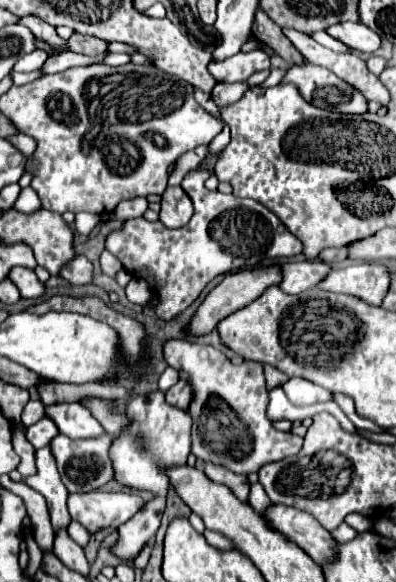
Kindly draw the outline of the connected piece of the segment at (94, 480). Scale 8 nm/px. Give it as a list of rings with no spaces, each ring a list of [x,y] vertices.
[[[58,434],[52,440],[50,450],[54,452],[58,472],[62,476],[64,486],[68,488],[68,492],[92,492],[112,480],[112,464],[108,458],[110,442],[112,442],[112,438],[108,434],[100,436],[100,438],[92,438],[92,440],[70,440],[64,434]]]

